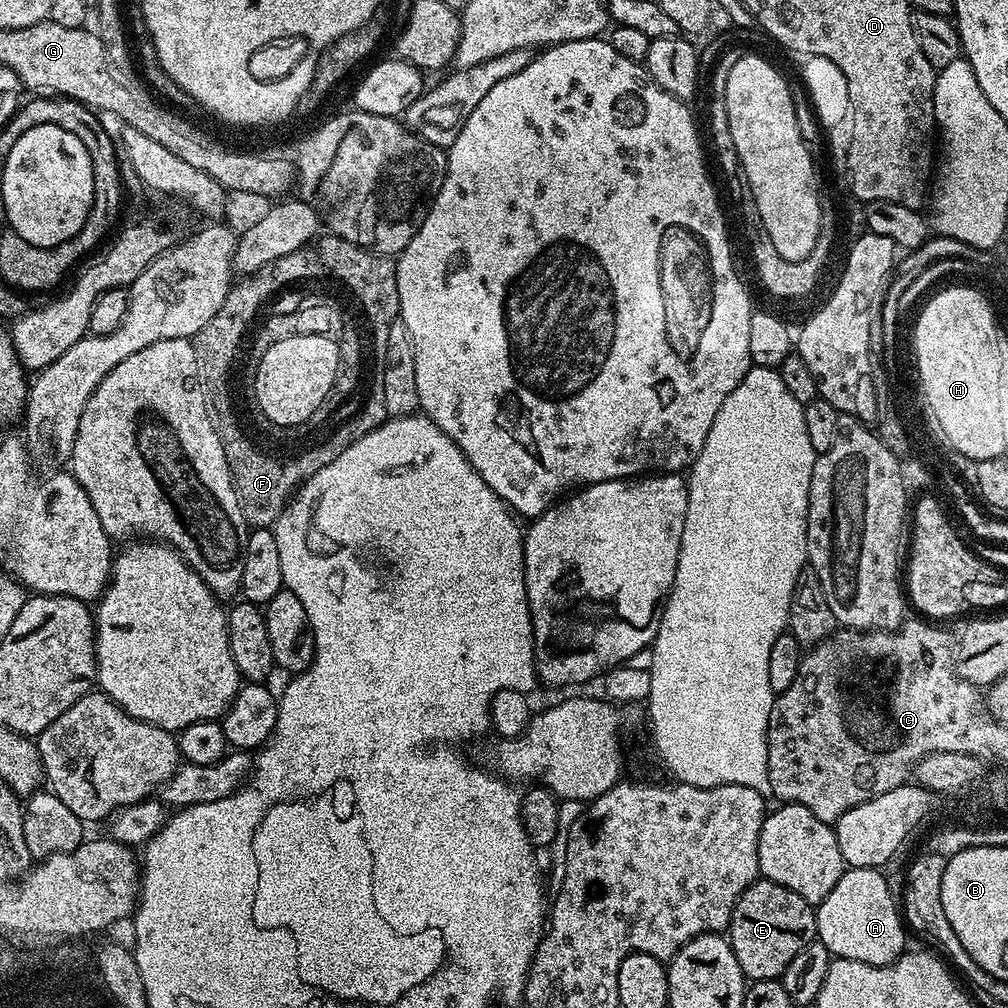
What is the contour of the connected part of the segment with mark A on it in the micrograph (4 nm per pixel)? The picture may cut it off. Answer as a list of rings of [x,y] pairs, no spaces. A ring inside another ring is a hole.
[[[848,868],[842,874],[842,878],[838,878],[838,886],[834,886],[834,890],[830,890],[830,894],[826,894],[824,901],[816,908],[817,937],[833,957],[866,962],[870,966],[886,966],[904,955],[906,924],[902,919],[897,897],[896,900],[892,897],[892,892],[888,889],[888,880],[882,873],[880,868]]]

